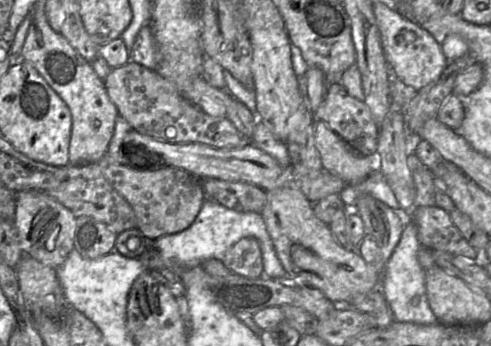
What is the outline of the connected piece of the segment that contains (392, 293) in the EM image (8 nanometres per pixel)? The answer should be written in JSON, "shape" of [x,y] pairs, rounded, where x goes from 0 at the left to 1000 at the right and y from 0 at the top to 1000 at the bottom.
{"shape":[[[833,639],[825,650],[815,694],[782,772],[772,832],[798,899],[804,928],[882,939],[892,934],[892,922],[872,873],[866,824],[868,783],[855,766],[849,743],[855,717],[857,708],[849,688],[843,645]]]}

